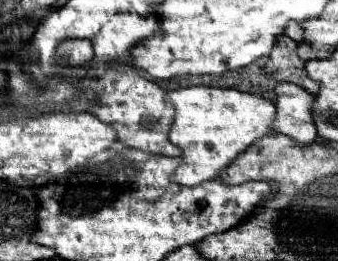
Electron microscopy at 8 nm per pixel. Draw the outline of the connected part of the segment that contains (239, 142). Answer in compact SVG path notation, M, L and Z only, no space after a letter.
M174 88L166 94L166 100L176 110L168 140L182 150L182 162L170 176L170 182L182 186L198 186L206 180L214 180L218 172L242 154L256 138L270 134L270 122L274 120L272 100L238 92L234 88Z

